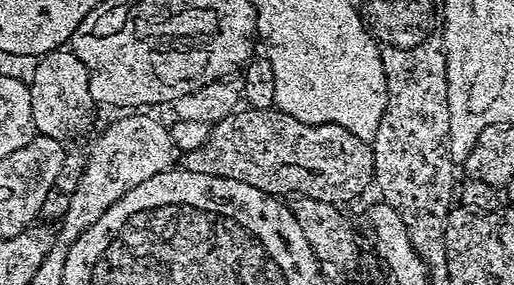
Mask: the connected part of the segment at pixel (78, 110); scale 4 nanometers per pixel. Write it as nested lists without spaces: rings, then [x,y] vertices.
[[[60,48],[40,59],[33,79],[33,101],[35,127],[42,137],[67,142],[92,126],[97,103],[89,88],[88,70],[74,51]]]

